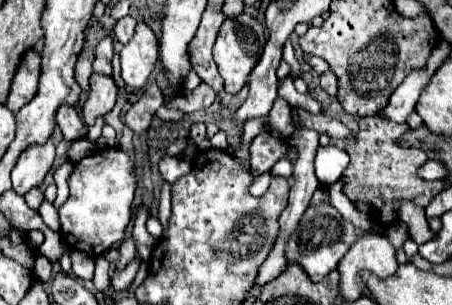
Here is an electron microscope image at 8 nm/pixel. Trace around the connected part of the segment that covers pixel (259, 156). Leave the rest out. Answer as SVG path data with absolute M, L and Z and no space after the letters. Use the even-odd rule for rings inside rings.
M267 131L259 133L251 147L249 147L249 155L251 155L251 173L257 177L265 171L271 171L271 167L283 157L283 153L287 151L287 143L281 139L271 137Z

